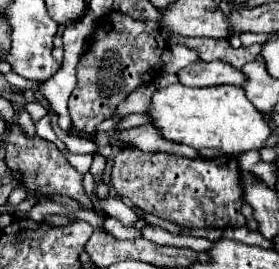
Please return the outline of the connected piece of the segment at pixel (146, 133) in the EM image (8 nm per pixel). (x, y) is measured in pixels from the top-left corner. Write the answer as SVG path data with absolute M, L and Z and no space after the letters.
M147 124L147 126L139 126L139 128L131 128L131 130L123 130L119 134L121 142L133 144L137 148L143 148L145 152L169 152L169 154L181 154L187 158L199 158L201 154L185 144L179 142L165 142L165 138L161 138L161 134L157 134L157 128Z

